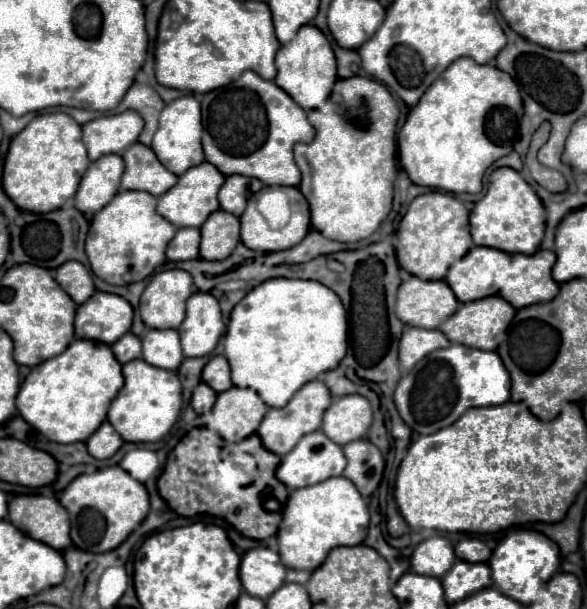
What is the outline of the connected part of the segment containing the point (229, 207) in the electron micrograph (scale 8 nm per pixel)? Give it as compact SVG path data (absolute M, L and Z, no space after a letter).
M231 175L227 177L225 185L219 191L219 203L221 209L233 215L241 215L243 209L247 207L247 201L253 193L261 191L263 183L259 179L253 177L239 177L239 175Z

